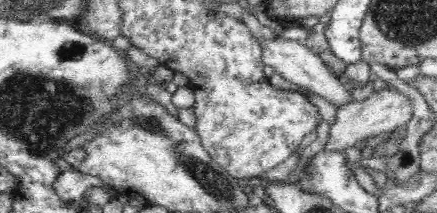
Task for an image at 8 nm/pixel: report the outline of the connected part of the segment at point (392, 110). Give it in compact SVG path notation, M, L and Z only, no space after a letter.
M379 84L375 92L365 101L353 101L337 110L336 121L330 127L324 149L344 151L348 147L355 147L357 142L360 143L363 139L377 137L399 129L403 125L406 126L411 117L413 117L413 100L397 89L388 89Z

